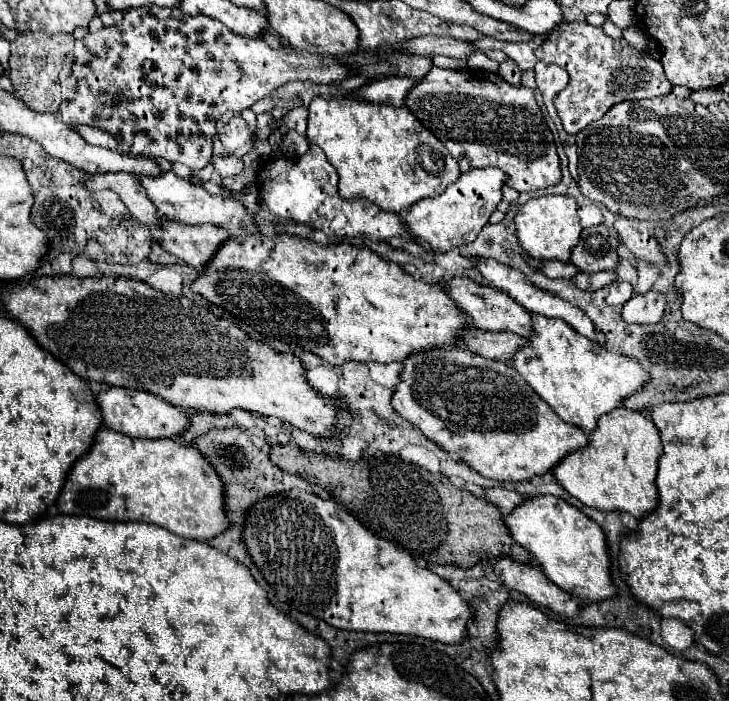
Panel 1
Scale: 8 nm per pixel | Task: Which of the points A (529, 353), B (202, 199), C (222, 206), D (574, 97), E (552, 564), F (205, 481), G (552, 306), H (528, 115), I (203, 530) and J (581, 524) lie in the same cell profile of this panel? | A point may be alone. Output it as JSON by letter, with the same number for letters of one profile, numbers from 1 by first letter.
{"A":1,"B":2,"C":2,"D":3,"E":4,"F":5,"G":6,"H":7,"I":5,"J":4}

